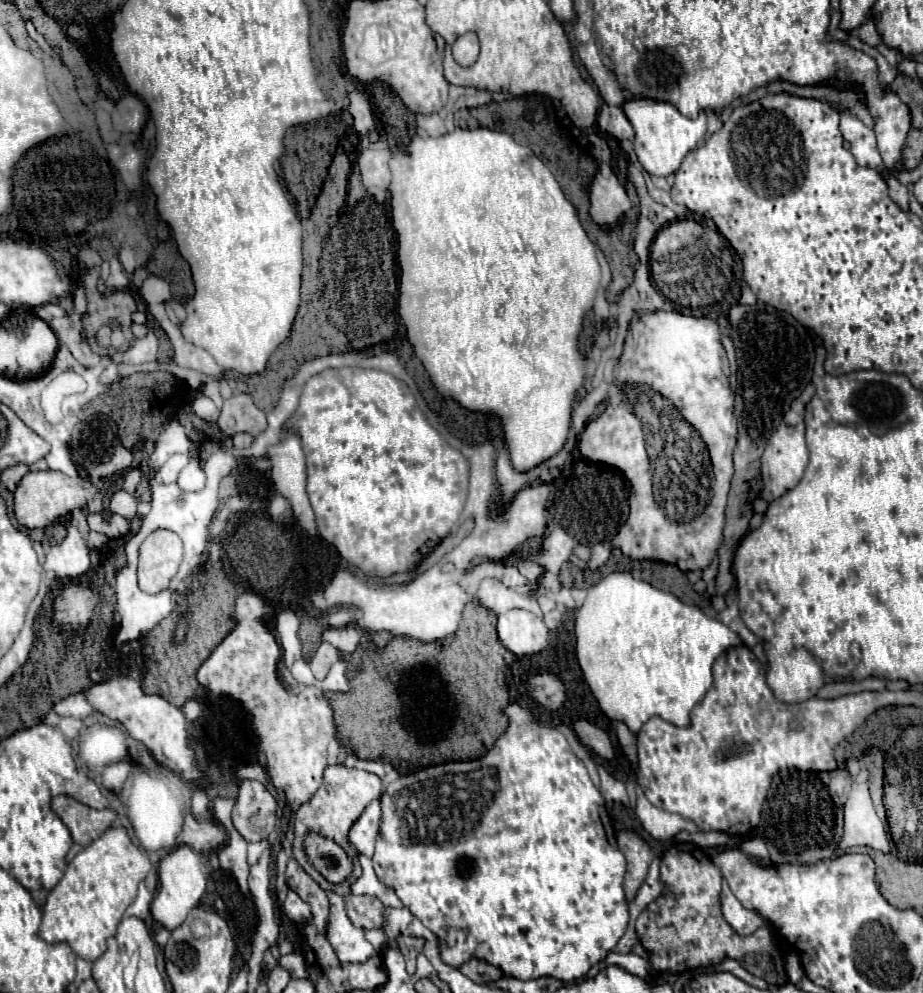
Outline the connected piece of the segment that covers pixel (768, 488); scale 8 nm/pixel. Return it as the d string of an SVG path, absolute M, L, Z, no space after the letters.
M803 396L793 402L793 406L785 414L781 426L769 438L769 442L765 446L765 454L761 456L761 478L765 482L765 490L761 490L761 498L767 502L783 496L787 490L797 486L797 482L801 480L803 470L807 466L809 452L805 446L805 424L803 424L803 412L805 412L807 400L809 400L809 396Z

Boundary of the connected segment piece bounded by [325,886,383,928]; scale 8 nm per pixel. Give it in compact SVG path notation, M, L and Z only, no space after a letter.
M325 886L325 890L333 890L343 894L347 900L347 914L359 928L381 928L383 926L383 904L373 896L353 896L349 888L333 888Z

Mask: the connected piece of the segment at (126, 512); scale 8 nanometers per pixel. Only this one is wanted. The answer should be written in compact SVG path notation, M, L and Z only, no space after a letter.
M117 490L113 496L111 496L111 502L109 502L109 510L113 514L121 514L125 516L127 520L131 520L135 514L137 514L137 500L133 494L125 492L125 490Z

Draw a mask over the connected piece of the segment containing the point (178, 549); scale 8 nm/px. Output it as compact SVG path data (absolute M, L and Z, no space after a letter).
M171 530L151 532L139 548L139 588L157 594L169 588L183 558L183 542Z

